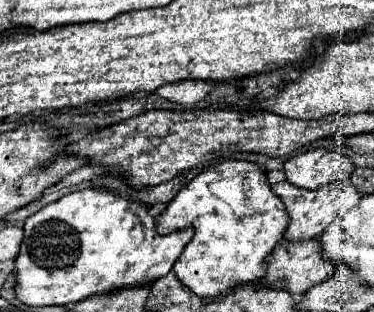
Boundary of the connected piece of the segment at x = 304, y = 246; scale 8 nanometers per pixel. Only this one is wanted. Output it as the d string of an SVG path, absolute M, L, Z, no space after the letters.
M283 239L275 247L271 257L267 259L267 273L261 279L261 283L263 285L273 285L273 287L275 285L285 287L285 289L289 289L291 295L303 295L313 285L317 285L319 281L329 279L335 273L335 269L337 269L337 265L323 257L319 239L305 239L305 241L287 241L287 239Z

